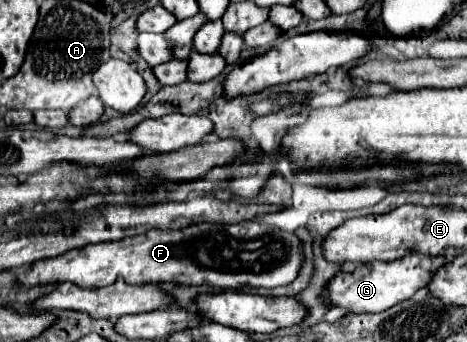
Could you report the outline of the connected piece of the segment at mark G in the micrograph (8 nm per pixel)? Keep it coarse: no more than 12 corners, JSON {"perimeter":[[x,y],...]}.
{"perimeter":[[445,257],[371,261],[329,283],[333,305],[379,313],[429,285]]}

